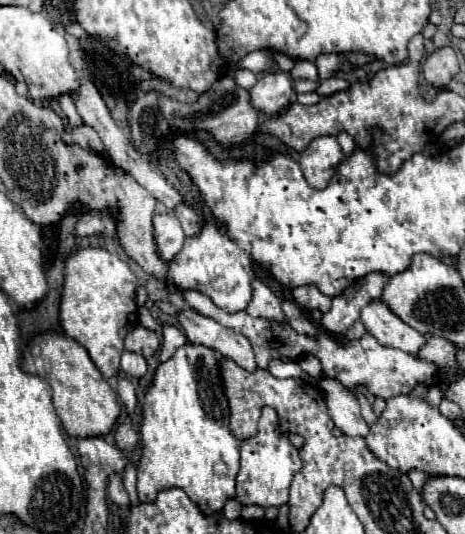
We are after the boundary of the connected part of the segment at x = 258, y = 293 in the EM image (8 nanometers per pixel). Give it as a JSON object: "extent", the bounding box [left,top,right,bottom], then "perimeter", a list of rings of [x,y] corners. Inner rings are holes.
{"extent":[246,277,286,321],"perimeter":[[[258,277],[252,281],[252,301],[246,307],[246,313],[250,313],[252,317],[286,321],[286,317],[282,317],[280,299]]]}

